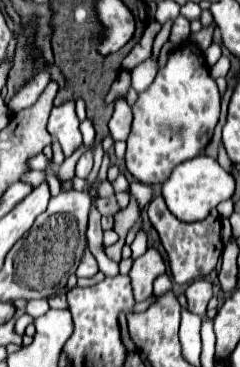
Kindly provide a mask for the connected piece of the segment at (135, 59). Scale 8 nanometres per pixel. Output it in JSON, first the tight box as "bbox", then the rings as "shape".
{"bbox":[122,21,160,69],"shape":[[[152,21],[148,27],[146,27],[146,31],[144,31],[144,35],[142,35],[142,39],[134,45],[134,49],[124,57],[124,61],[122,61],[122,67],[124,69],[134,69],[136,65],[140,65],[142,61],[146,61],[150,55],[152,55],[152,43],[154,43],[154,37],[156,37],[156,33],[160,31],[160,23],[156,23],[156,21]]]}

